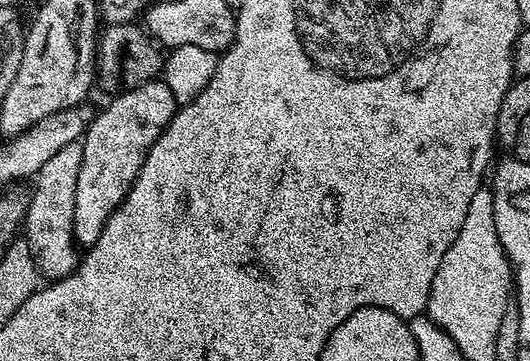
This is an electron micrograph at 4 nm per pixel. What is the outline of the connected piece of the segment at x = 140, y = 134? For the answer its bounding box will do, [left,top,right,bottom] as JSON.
[74,78,177,246]

